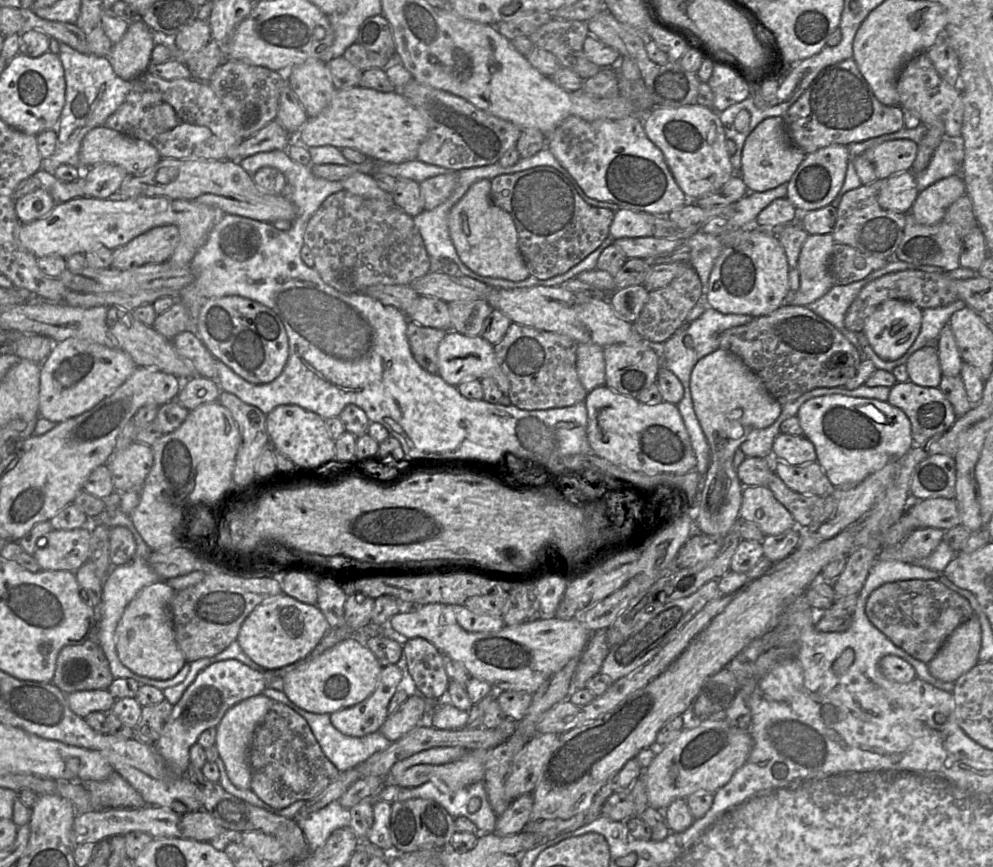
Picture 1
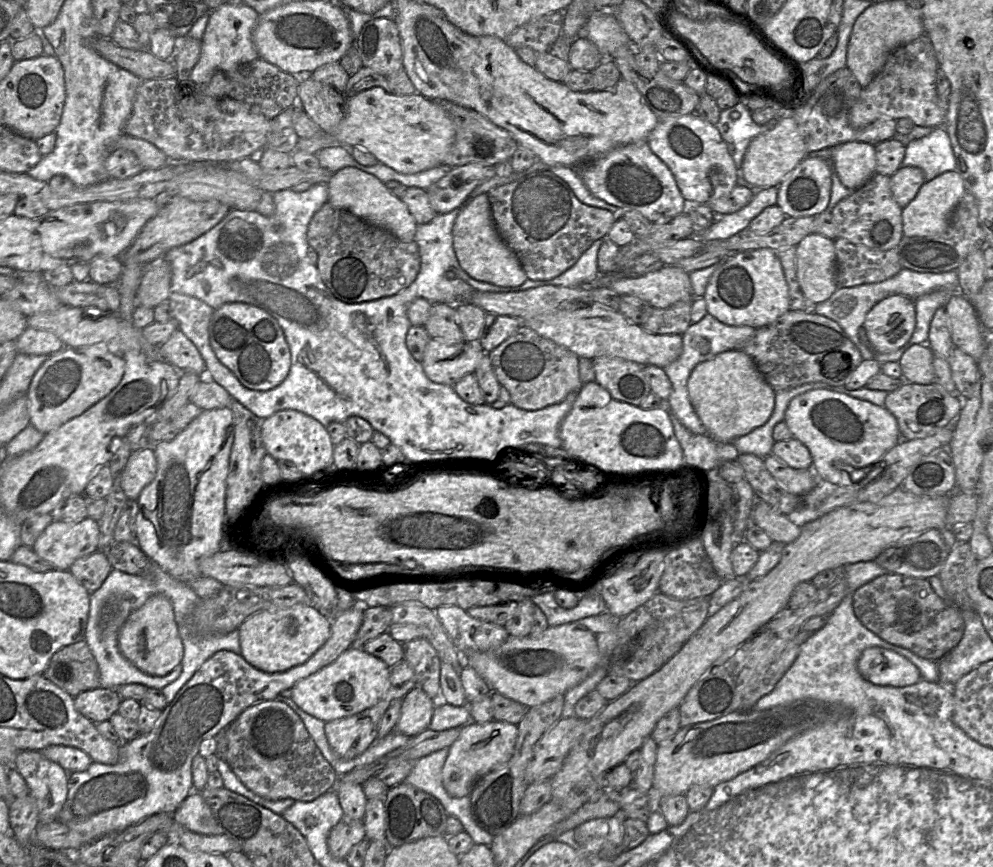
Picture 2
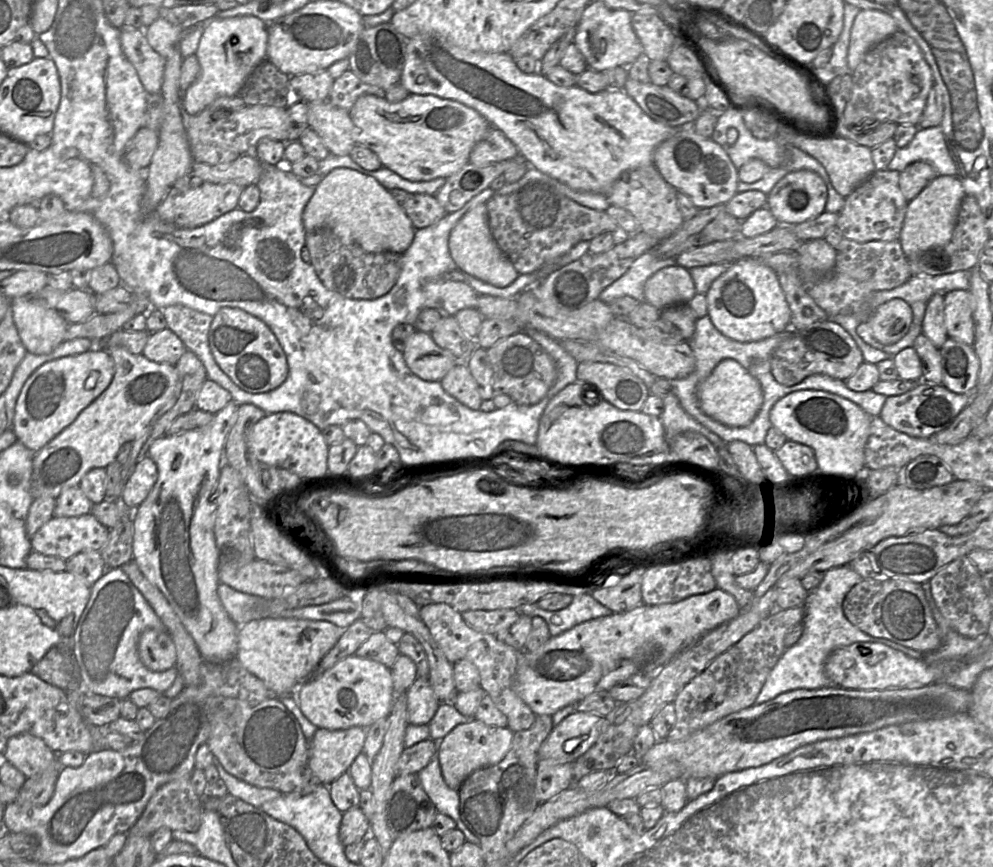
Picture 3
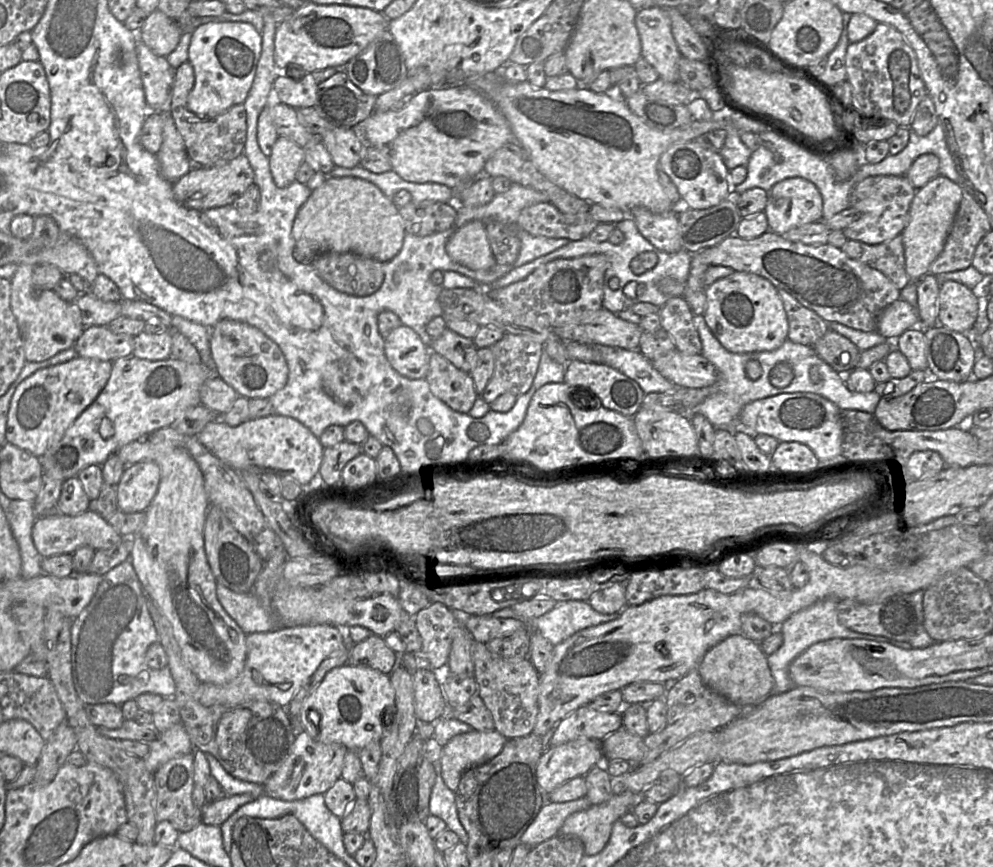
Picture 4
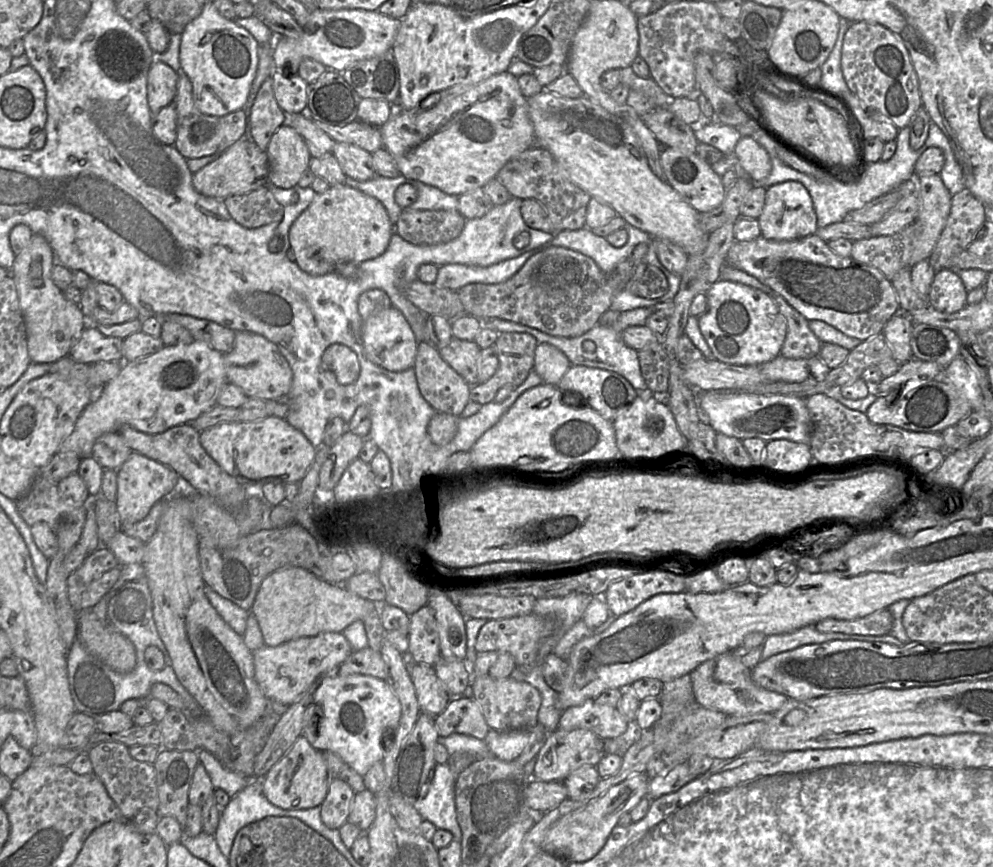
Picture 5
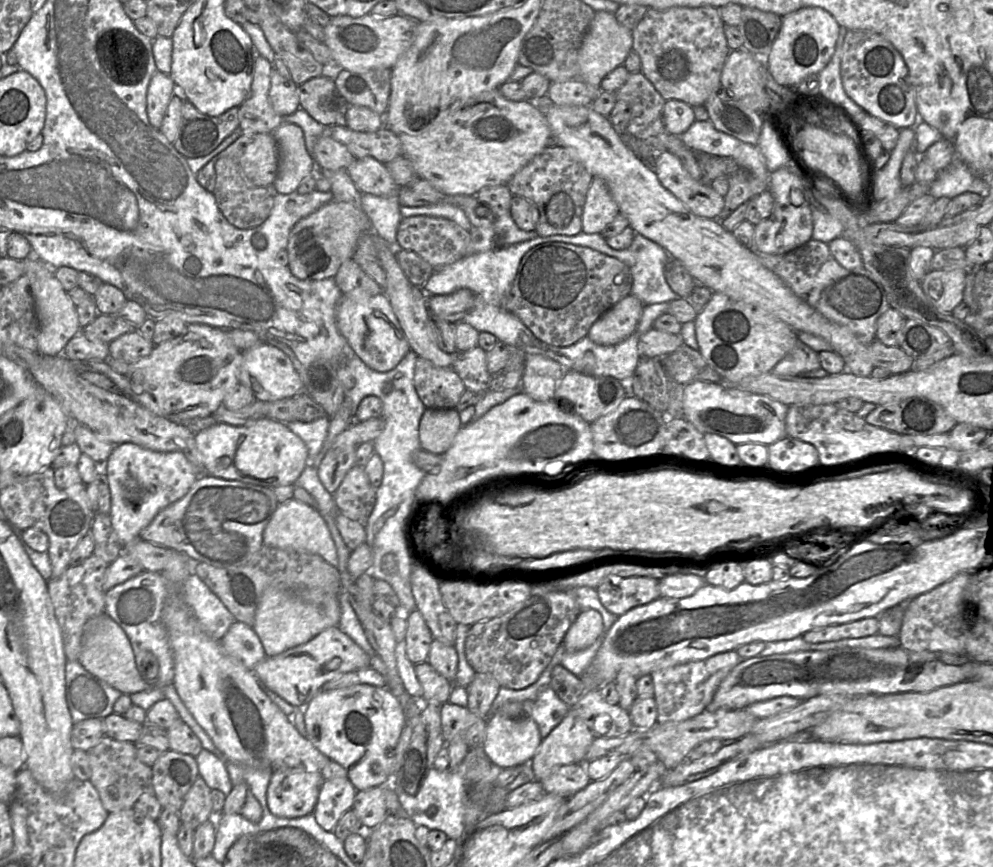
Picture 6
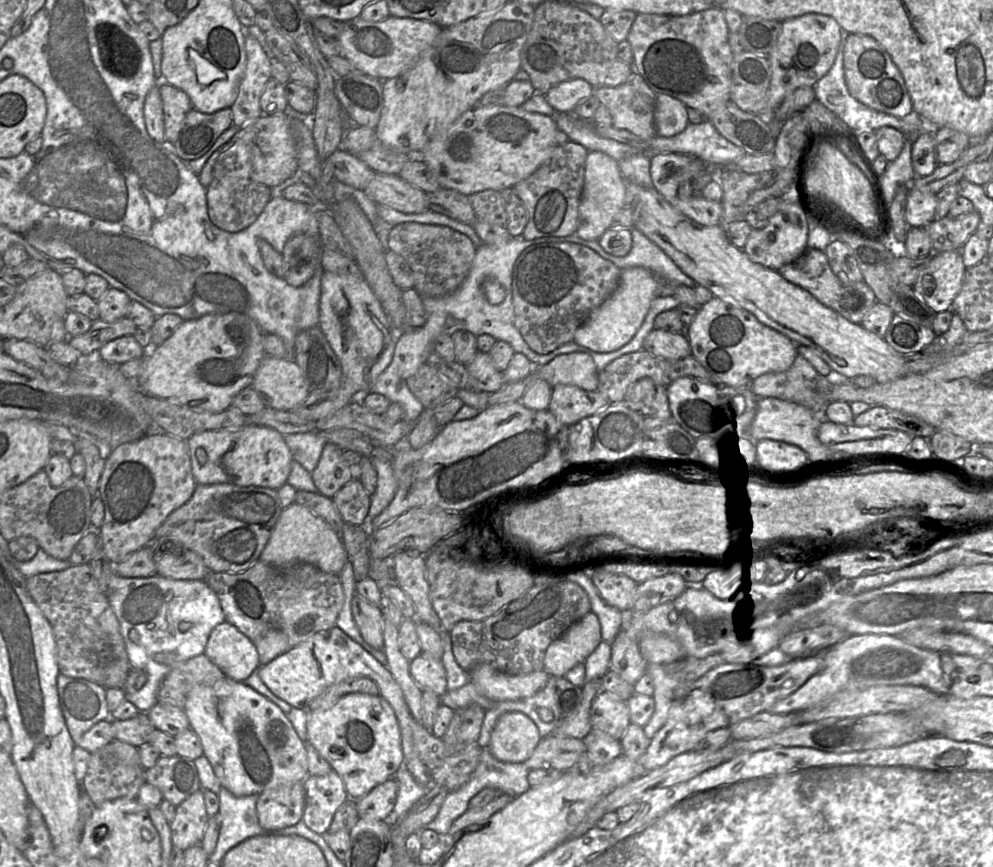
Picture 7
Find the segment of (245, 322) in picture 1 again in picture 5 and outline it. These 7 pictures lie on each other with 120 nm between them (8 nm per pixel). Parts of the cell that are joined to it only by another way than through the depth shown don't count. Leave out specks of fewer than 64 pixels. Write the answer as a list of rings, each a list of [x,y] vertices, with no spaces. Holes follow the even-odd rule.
[[[237,331],[231,351],[224,354],[227,381],[238,386],[250,398],[270,400],[287,396],[292,385],[291,367],[277,345],[265,337]]]

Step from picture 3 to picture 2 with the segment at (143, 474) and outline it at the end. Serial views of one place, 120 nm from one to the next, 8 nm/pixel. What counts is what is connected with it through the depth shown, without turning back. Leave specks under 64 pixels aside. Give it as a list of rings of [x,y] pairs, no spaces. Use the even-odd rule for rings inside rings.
[[[145,445],[131,454],[120,473],[120,483],[126,497],[137,500],[141,491],[156,476],[157,461],[152,445]]]

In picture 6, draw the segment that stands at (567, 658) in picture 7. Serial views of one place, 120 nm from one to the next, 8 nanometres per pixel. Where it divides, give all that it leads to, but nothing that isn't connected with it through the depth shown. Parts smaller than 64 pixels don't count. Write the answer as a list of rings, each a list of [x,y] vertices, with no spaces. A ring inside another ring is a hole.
[[[593,609],[581,611],[563,639],[565,653],[572,653],[591,646],[603,633],[603,618]]]

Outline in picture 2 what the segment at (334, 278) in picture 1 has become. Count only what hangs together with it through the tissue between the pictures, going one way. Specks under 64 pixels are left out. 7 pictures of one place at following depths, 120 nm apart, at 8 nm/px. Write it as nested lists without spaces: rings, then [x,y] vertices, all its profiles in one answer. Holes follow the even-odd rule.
[[[328,202],[312,217],[307,242],[317,253],[316,267],[323,283],[334,297],[345,303],[395,295],[413,283],[421,268],[419,248],[414,240],[402,242],[390,232]]]

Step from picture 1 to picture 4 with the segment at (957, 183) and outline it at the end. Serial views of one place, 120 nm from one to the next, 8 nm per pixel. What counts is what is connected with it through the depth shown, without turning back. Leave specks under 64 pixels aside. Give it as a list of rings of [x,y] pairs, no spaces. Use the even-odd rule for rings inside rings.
[[[938,175],[915,191],[908,213],[908,221],[903,229],[905,269],[911,281],[920,280],[928,273],[929,266],[944,248],[954,222],[963,187],[945,176]]]

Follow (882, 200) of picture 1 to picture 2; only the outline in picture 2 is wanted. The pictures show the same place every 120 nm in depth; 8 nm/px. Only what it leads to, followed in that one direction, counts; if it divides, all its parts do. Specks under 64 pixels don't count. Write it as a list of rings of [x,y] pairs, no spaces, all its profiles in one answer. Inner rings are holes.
[[[901,166],[892,176],[890,187],[894,200],[904,208],[926,182],[924,172],[916,166]]]

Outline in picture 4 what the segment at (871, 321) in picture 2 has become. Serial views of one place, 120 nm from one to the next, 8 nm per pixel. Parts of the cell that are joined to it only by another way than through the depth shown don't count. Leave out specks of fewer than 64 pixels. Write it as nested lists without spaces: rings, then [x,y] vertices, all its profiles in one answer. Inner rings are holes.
[[[898,299],[882,311],[878,318],[876,331],[886,339],[895,340],[903,332],[919,324],[918,309]]]

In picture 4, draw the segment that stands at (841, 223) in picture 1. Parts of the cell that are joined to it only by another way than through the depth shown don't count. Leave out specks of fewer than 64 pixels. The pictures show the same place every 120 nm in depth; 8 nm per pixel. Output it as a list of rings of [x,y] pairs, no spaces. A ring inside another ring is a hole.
[[[877,175],[865,178],[854,186],[849,196],[850,207],[857,209],[860,217],[843,229],[843,234],[849,240],[870,245],[887,242],[901,234],[907,224],[909,207],[916,190],[905,176]]]

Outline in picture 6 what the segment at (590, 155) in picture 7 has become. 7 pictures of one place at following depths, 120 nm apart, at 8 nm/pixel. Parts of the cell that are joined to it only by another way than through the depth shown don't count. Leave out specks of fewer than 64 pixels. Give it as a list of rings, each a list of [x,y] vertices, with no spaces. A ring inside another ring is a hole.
[[[593,177],[588,189],[582,213],[582,232],[601,233],[620,212],[605,181]]]

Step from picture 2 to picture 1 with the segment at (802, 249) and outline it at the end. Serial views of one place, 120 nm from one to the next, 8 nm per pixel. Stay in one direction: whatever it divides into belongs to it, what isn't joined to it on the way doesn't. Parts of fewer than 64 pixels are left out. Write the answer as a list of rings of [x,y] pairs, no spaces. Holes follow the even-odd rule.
[[[831,233],[807,237],[798,259],[800,287],[796,292],[789,292],[786,304],[807,306],[834,286],[830,273],[834,243]]]

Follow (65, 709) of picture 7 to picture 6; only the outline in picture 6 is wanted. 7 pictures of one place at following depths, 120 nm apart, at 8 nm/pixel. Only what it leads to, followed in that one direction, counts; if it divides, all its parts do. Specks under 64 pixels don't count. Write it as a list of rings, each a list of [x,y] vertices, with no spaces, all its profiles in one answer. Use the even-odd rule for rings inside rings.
[[[67,661],[65,670],[65,695],[72,722],[98,718],[113,713],[113,705],[122,693],[88,672],[79,661]]]

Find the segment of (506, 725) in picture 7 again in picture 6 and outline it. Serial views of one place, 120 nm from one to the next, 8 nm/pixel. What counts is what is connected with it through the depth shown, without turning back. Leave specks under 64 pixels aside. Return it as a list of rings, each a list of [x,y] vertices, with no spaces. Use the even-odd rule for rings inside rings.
[[[490,713],[483,748],[485,754],[494,764],[505,769],[529,762],[541,741],[539,727],[531,717],[524,715],[519,718],[511,718],[502,713]]]

